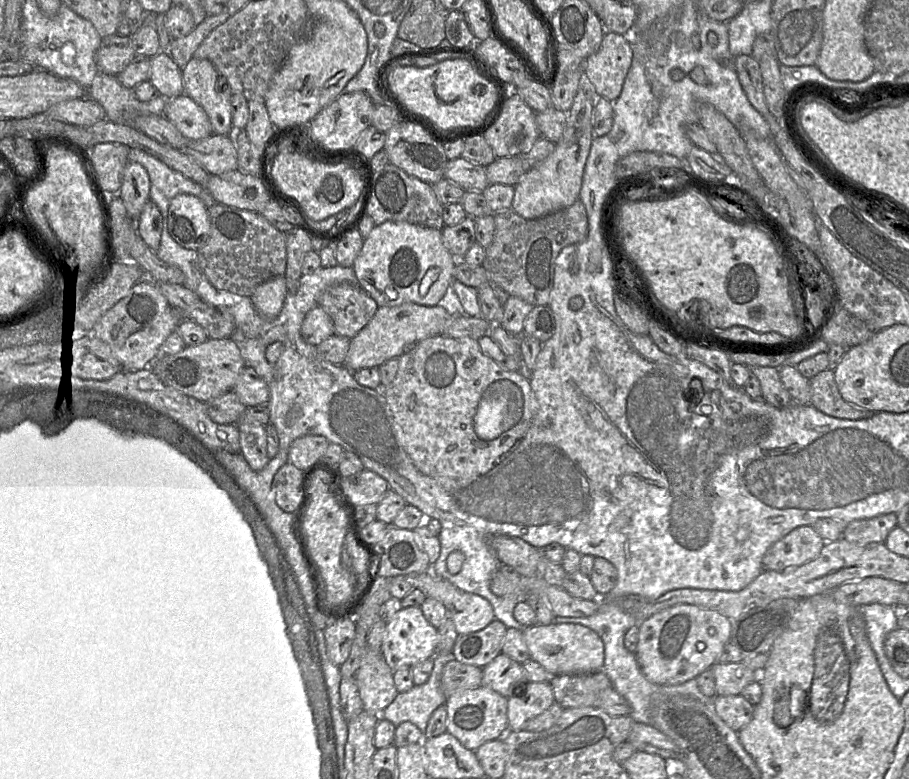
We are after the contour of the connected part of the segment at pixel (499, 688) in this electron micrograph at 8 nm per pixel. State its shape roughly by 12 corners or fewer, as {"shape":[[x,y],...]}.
{"shape":[[502,653],[482,670],[482,686],[505,698],[528,682],[522,664]]}

